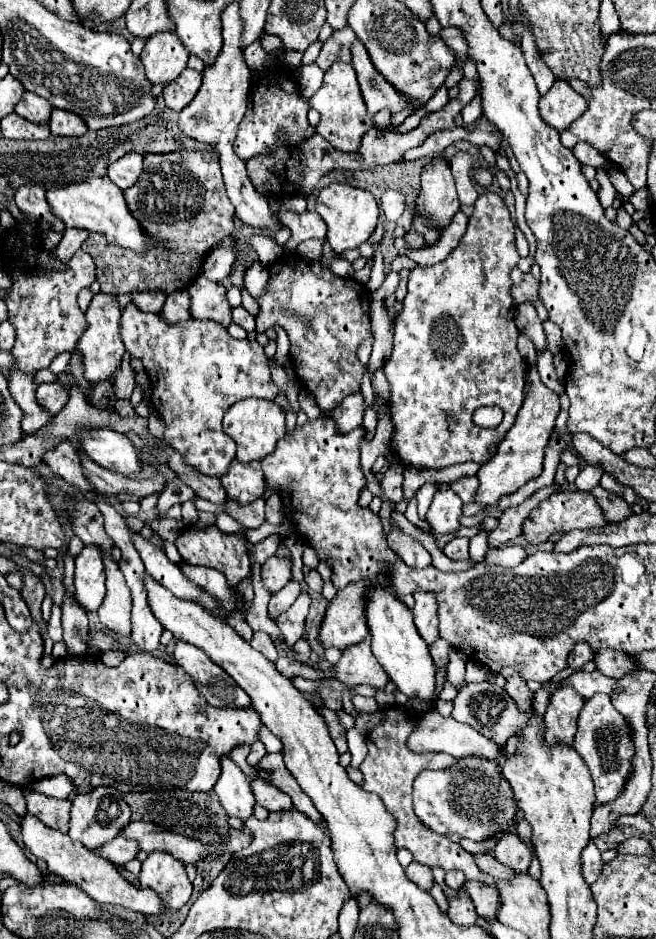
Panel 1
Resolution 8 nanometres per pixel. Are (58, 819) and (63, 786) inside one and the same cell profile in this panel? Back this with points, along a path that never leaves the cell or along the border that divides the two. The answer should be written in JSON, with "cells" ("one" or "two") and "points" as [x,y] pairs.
{"cells":"two","points":[[32,784],[32,786],[34,786],[34,788],[36,788],[36,790],[39,790],[41,793],[56,797],[60,800],[68,798]]}

